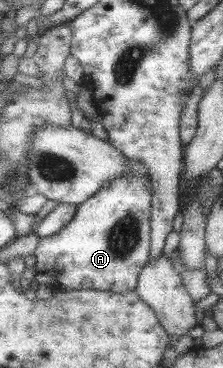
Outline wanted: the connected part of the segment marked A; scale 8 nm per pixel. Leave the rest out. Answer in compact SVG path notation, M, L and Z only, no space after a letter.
M127 158L126 170L106 181L102 188L77 206L72 220L61 231L39 238L35 257L36 271L57 279L57 286L65 291L107 291L131 293L137 279L151 256L150 211L152 184L148 169L139 161Z

